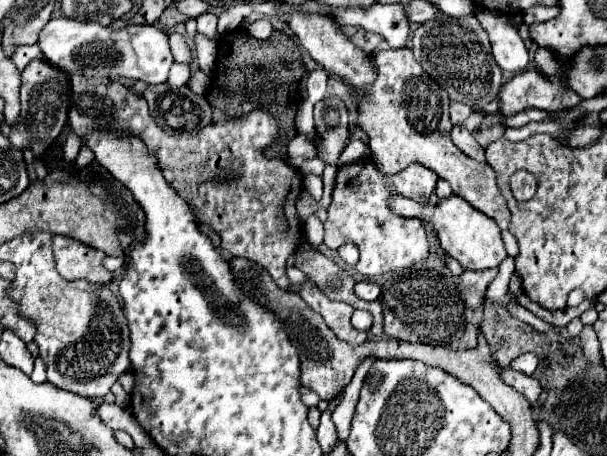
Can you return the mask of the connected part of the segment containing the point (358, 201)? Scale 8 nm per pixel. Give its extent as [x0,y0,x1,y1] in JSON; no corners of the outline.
[325,158,437,278]

